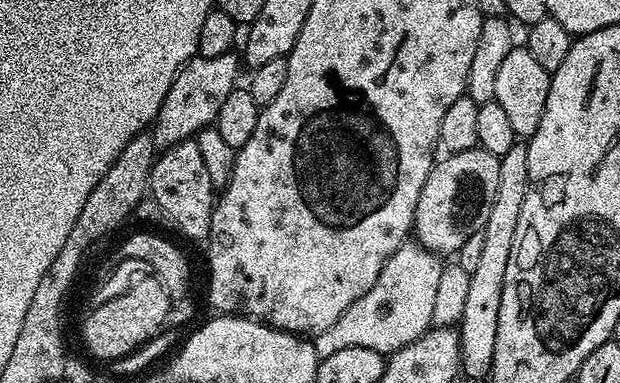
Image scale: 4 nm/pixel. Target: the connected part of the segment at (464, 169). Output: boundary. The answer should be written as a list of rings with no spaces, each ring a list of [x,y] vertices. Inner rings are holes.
[[[477,147],[441,156],[433,164],[416,204],[414,237],[423,249],[437,255],[455,255],[474,231],[483,229],[490,219],[494,191],[498,191],[499,162],[499,157]]]

